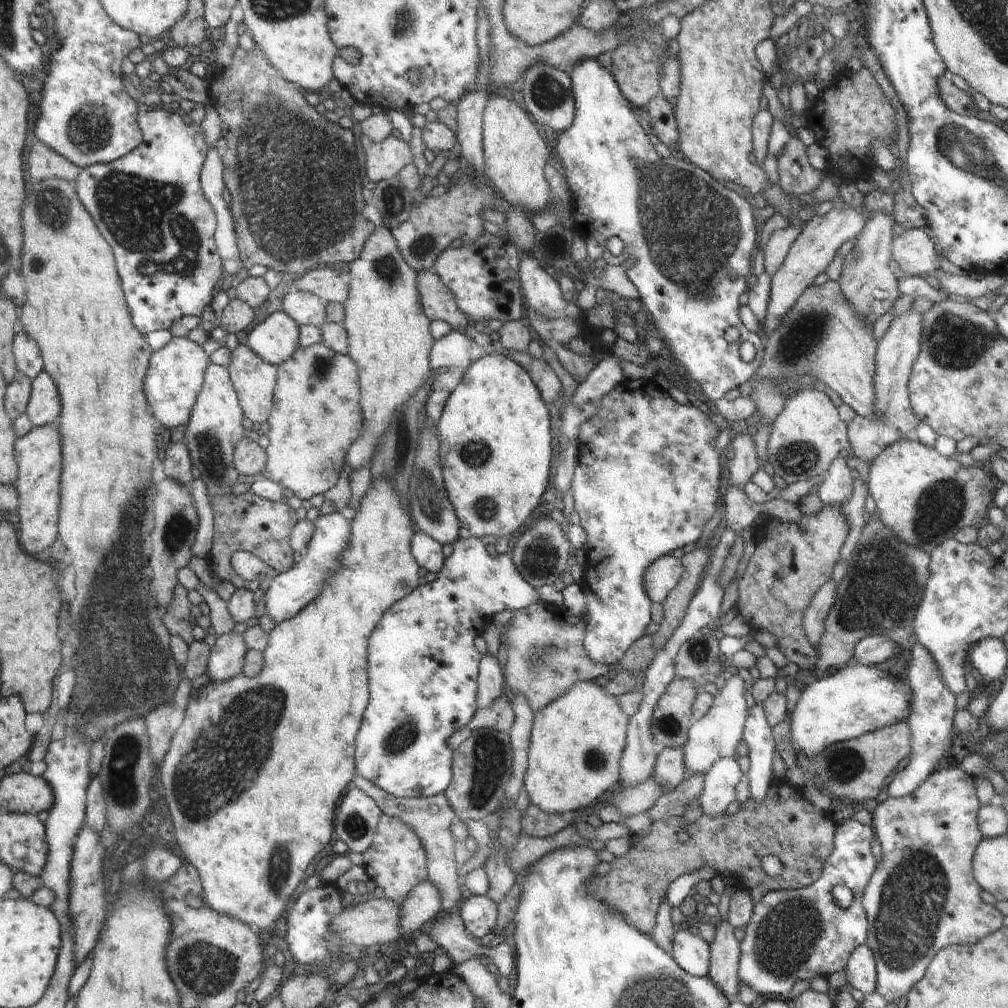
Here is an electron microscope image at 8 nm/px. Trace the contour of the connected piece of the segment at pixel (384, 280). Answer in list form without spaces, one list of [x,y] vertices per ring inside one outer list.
[[[382,225],[367,238],[360,258],[349,264],[343,325],[350,339],[347,354],[360,366],[361,407],[364,406],[364,420],[368,420],[364,434],[348,454],[353,470],[371,463],[380,434],[383,437],[396,408],[432,376],[429,354],[435,340],[430,334],[431,320],[423,309],[418,276],[408,266],[394,235]]]

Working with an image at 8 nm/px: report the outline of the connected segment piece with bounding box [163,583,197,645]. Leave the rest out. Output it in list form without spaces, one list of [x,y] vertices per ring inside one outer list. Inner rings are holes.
[[[180,583],[177,586],[174,602],[163,618],[172,636],[182,637],[189,645],[197,641],[194,638],[195,626],[190,620],[190,617],[193,616],[193,606],[190,602],[190,591]]]

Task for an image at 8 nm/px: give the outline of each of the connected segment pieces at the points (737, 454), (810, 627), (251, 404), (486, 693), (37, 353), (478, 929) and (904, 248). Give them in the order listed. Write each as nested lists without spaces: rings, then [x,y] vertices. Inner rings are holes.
[[[749,429],[745,434],[737,434],[730,447],[734,450],[733,460],[726,469],[730,484],[744,490],[744,485],[758,472],[756,448],[752,439],[753,432]]]
[[[833,580],[824,584],[813,597],[811,606],[806,610],[804,616],[804,630],[809,642],[812,642],[816,648],[819,646],[820,640],[825,632],[826,618],[833,608],[838,591],[838,585]]]
[[[243,340],[233,352],[233,363],[229,366],[235,387],[239,390],[239,397],[243,403],[244,416],[253,424],[262,424],[271,416],[274,404],[275,386],[278,384],[278,366],[266,362],[251,349]]]
[[[488,654],[480,662],[480,676],[478,676],[478,709],[487,709],[496,699],[504,695],[503,670],[499,661]]]
[[[21,330],[15,338],[15,353],[20,370],[28,374],[33,380],[36,380],[40,374],[46,371],[40,344],[24,330]]]
[[[486,894],[484,896],[473,895],[463,900],[458,912],[468,932],[479,941],[494,928],[496,916],[498,916],[496,910],[498,910],[496,904]]]
[[[925,228],[906,229],[893,242],[892,258],[896,259],[905,277],[927,278],[933,270],[939,268],[940,254]]]

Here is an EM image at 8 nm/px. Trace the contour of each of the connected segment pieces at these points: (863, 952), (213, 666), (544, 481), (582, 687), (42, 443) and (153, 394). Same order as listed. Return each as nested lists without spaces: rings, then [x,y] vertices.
[[[868,945],[859,946],[851,954],[845,969],[850,988],[857,988],[867,995],[875,991],[877,970],[874,955]]]
[[[243,627],[217,639],[209,664],[210,682],[225,683],[244,674],[248,650]]]
[[[488,349],[465,369],[462,381],[445,403],[437,424],[443,481],[459,523],[470,530],[472,537],[488,534],[502,538],[516,532],[548,488],[552,462],[550,416],[534,383],[515,359]]]
[[[594,680],[577,682],[562,697],[534,713],[530,746],[527,754],[527,769],[523,784],[529,799],[541,811],[570,815],[581,806],[588,807],[602,796],[610,784],[618,780],[618,761],[622,760],[627,744],[627,729],[630,717],[621,707],[619,698],[605,691]]]
[[[60,420],[34,427],[19,438],[16,452],[19,458],[20,478],[17,482],[21,494],[19,514],[21,537],[29,553],[40,554],[60,538],[60,510],[63,498],[64,435],[60,432]]]
[[[175,336],[165,347],[153,354],[146,386],[149,405],[160,424],[169,429],[190,424],[211,364],[211,356],[204,352],[202,345],[187,337]]]

